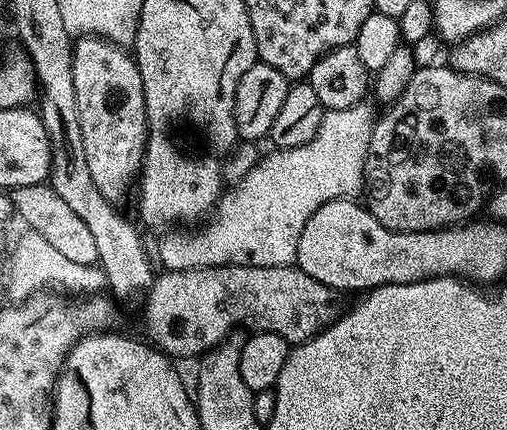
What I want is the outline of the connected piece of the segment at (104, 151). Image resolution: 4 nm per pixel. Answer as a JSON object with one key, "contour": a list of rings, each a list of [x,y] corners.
{"contour":[[[82,38],[73,47],[73,82],[75,83],[75,103],[79,111],[79,135],[83,135],[83,155],[87,155],[87,171],[91,173],[91,179],[98,192],[105,198],[106,202],[121,201],[129,193],[129,188],[134,188],[138,180],[142,164],[145,160],[145,138],[147,130],[145,127],[145,96],[143,95],[143,79],[137,70],[137,64],[132,56],[127,57],[118,46],[110,45],[100,39]]]}

